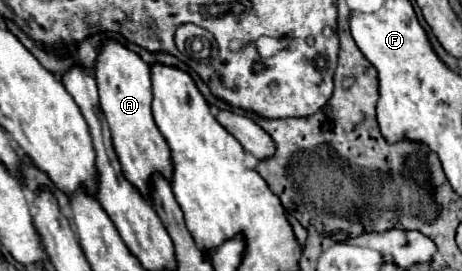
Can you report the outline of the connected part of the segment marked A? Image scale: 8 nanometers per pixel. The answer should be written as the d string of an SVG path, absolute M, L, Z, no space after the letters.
M105 39L99 47L95 61L95 79L99 87L99 105L111 129L113 147L121 161L125 177L143 193L149 195L151 175L161 171L171 179L171 155L165 147L165 139L157 131L151 115L151 75L149 65L129 47L121 45L115 39Z

